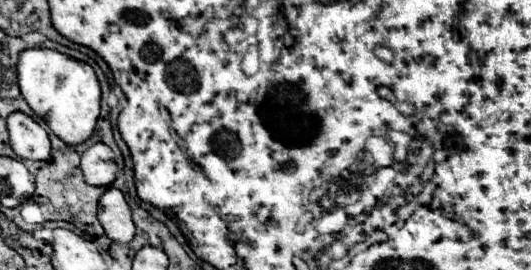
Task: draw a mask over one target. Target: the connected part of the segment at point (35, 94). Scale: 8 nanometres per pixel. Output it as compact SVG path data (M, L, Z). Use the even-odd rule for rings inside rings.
M25 49L17 61L17 81L27 105L41 119L49 121L51 131L67 145L79 145L93 135L99 117L99 81L91 65L71 59L53 49Z

